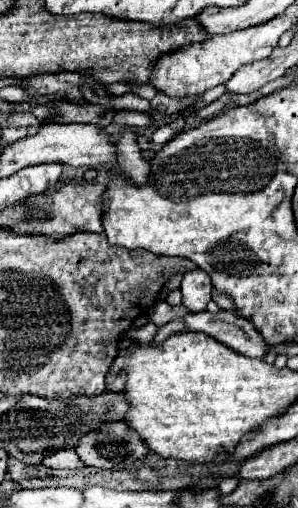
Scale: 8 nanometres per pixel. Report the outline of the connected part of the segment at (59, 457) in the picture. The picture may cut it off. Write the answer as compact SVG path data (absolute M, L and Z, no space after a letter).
M61 450L61 452L57 452L57 454L53 454L53 456L47 456L47 458L43 458L43 466L47 466L47 468L85 468L85 464L81 462L81 458L77 456L77 452L73 450Z

